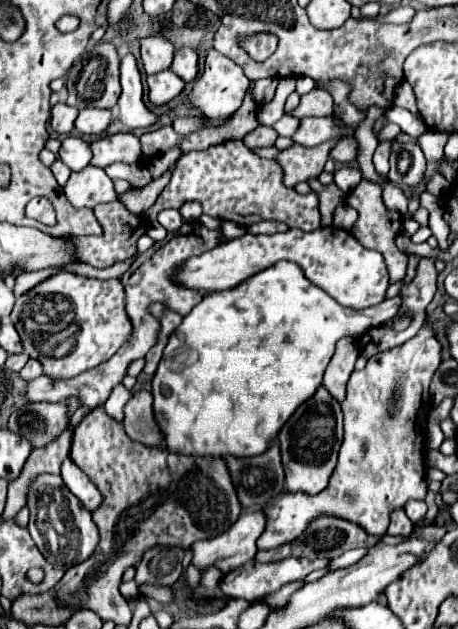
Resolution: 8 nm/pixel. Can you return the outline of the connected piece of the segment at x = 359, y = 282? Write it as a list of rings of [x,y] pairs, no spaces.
[[[335,226],[319,228],[313,232],[291,228],[287,232],[271,234],[271,236],[267,234],[255,236],[247,232],[241,238],[223,242],[217,248],[187,260],[183,270],[177,274],[177,278],[185,286],[197,288],[201,292],[219,292],[239,286],[247,278],[271,268],[281,260],[289,260],[301,266],[305,276],[313,284],[317,284],[327,294],[331,294],[339,304],[353,310],[371,308],[383,302],[389,288],[389,272],[383,254],[361,246],[353,234]]]

